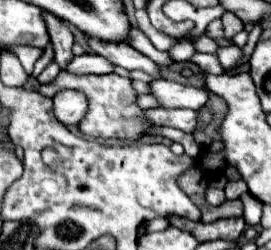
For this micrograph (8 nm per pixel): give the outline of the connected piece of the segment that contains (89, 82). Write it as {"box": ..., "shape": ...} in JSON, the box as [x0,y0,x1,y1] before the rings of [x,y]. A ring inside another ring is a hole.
{"box":[37,70,151,140],"shape":[[[62,70],[53,82],[39,84],[37,92],[47,96],[47,98],[53,98],[57,92],[61,92],[65,88],[81,90],[89,98],[89,112],[79,124],[81,132],[87,134],[87,136],[135,140],[141,134],[145,134],[147,128],[151,126],[151,124],[143,124],[143,120],[139,120],[141,108],[135,104],[137,92],[133,90],[131,80],[127,80],[127,78],[121,78],[117,74],[101,74],[101,76],[99,74],[75,75]]]}

